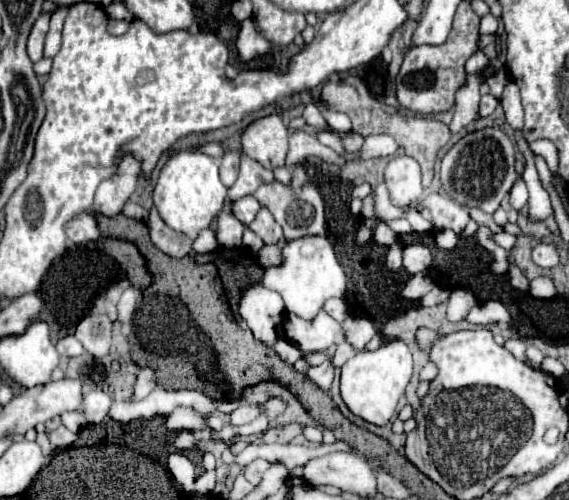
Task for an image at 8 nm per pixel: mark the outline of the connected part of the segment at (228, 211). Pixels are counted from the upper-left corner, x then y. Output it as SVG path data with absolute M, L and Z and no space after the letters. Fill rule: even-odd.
M232 201L224 203L224 209L218 217L218 243L222 247L240 247L242 245L242 233L244 233L244 223L238 221L232 213Z

